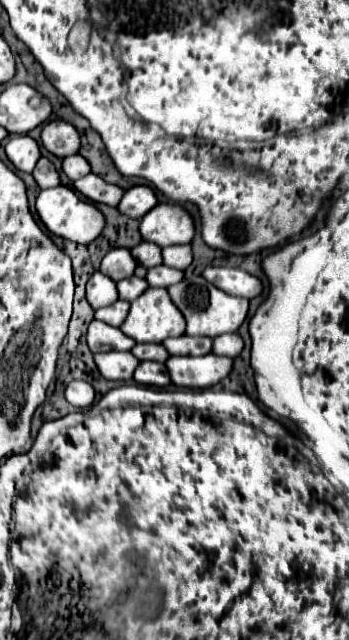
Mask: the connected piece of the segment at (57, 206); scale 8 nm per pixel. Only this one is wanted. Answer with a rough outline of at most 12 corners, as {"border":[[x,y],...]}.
{"border":[[65,185],[37,195],[45,227],[89,245],[103,213]]}

